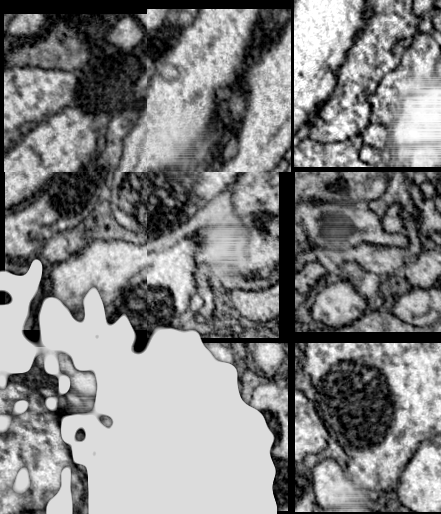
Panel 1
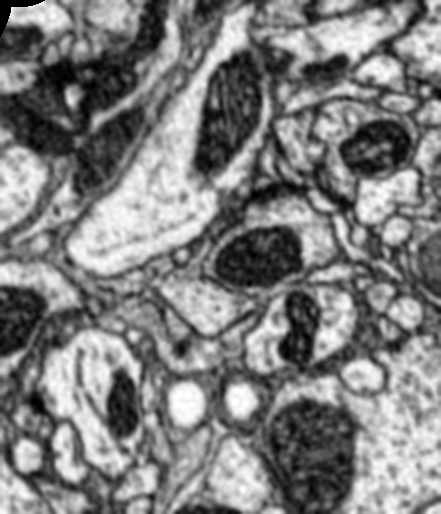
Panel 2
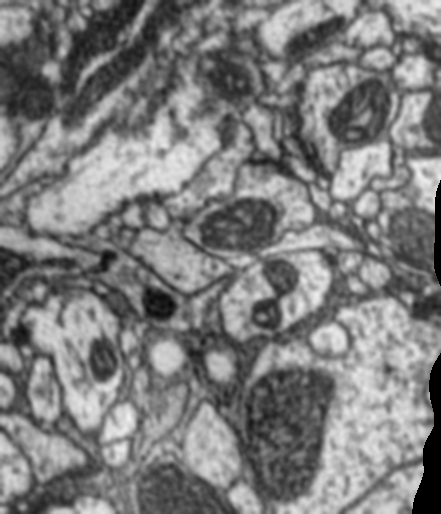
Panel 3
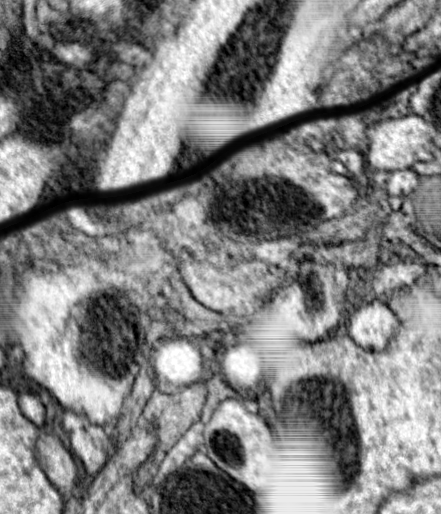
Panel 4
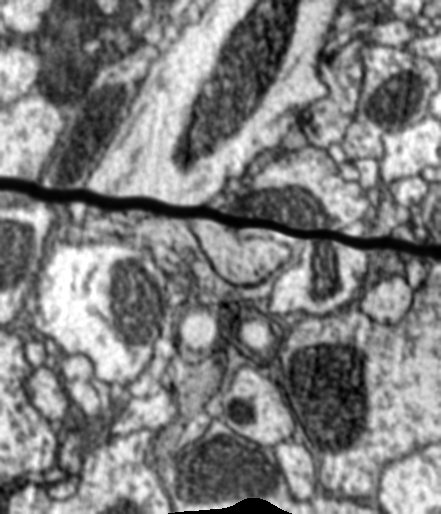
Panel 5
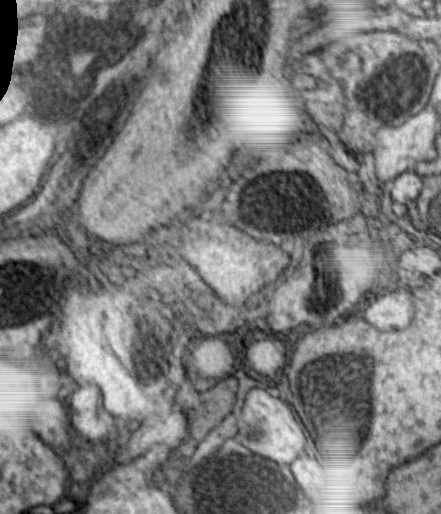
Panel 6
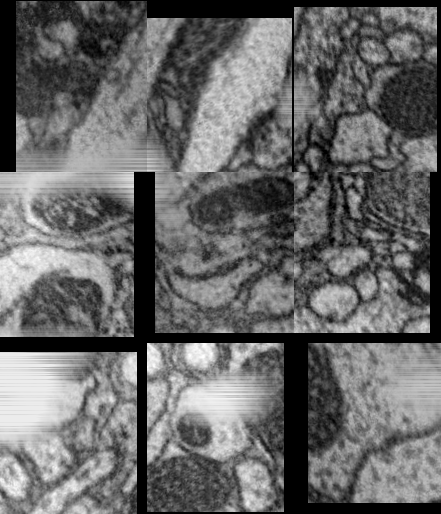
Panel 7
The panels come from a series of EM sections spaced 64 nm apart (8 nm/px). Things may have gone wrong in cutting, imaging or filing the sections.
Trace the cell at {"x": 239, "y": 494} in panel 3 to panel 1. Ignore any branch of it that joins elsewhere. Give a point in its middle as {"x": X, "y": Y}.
{"x": 332, "y": 489}

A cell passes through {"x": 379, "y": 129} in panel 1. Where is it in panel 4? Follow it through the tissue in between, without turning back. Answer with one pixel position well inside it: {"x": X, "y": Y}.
{"x": 353, "y": 161}

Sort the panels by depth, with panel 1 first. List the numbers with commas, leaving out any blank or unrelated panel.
1, 7, 4, 5, 6, 2, 3

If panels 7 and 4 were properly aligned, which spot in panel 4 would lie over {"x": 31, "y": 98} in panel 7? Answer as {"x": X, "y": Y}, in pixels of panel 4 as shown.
{"x": 49, "y": 124}

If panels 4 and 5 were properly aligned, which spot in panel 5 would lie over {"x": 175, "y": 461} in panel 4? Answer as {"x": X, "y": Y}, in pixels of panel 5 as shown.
{"x": 194, "y": 435}

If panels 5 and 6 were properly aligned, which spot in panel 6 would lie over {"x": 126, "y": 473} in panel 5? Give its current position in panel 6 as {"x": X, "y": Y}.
{"x": 134, "y": 496}

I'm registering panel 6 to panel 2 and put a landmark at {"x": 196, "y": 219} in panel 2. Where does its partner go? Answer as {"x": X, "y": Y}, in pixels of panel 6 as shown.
{"x": 207, "y": 153}

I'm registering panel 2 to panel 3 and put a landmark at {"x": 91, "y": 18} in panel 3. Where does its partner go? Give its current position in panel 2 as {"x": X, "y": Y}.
{"x": 102, "y": 61}

